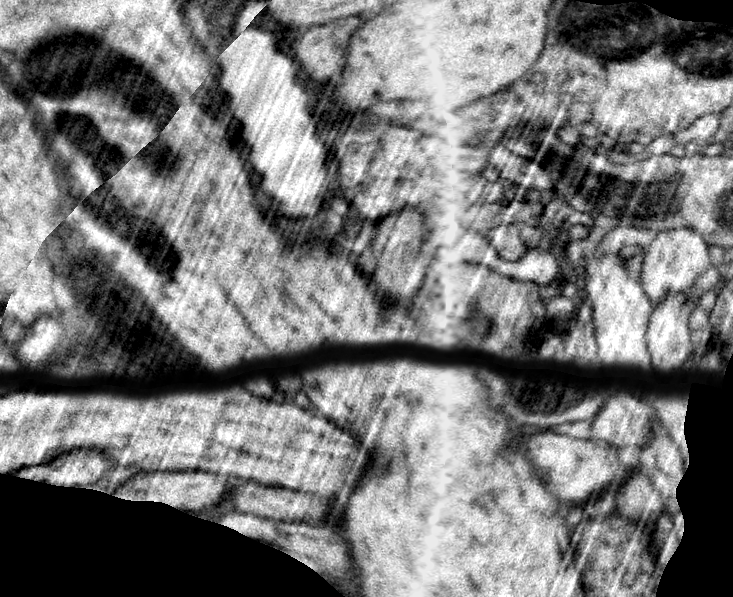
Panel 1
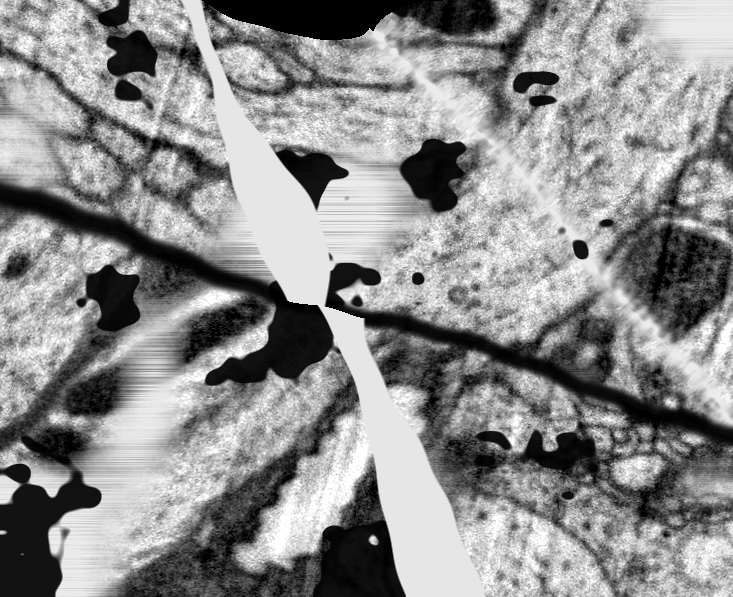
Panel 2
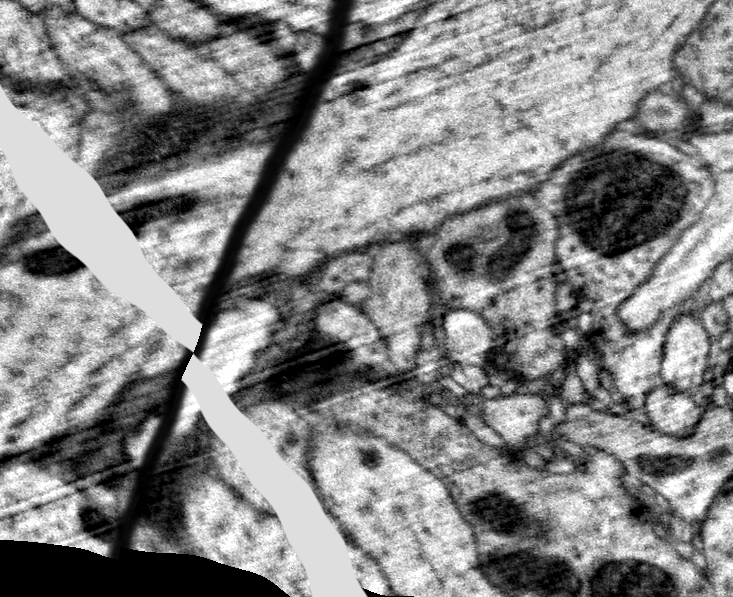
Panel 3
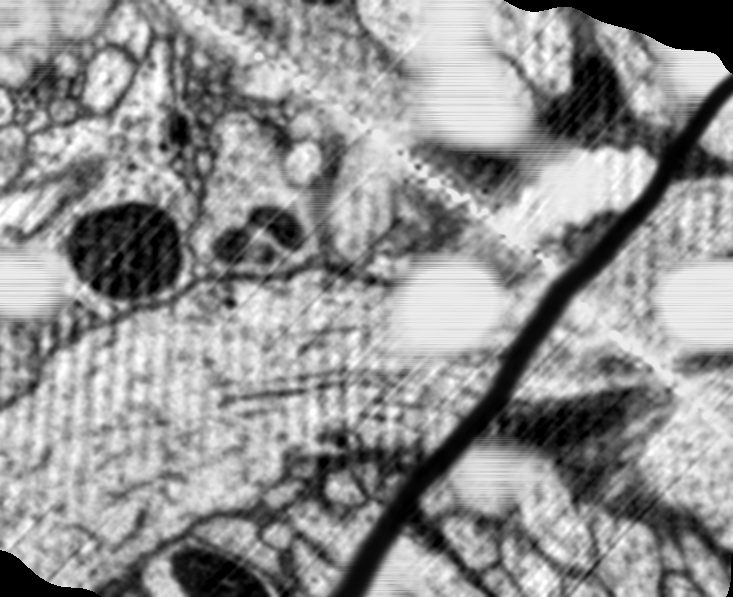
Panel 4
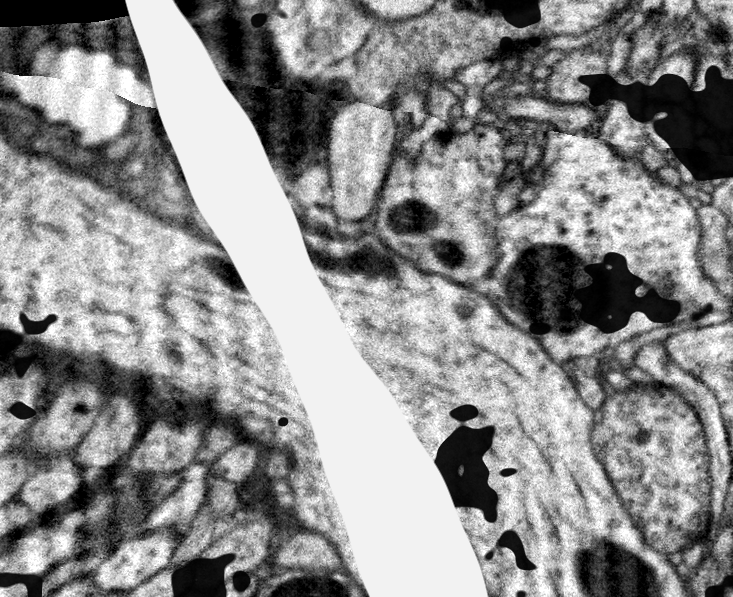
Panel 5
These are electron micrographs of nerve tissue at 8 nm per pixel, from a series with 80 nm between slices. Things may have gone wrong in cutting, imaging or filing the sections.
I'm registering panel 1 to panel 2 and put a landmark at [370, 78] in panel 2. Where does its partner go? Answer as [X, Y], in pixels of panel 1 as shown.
[206, 474]

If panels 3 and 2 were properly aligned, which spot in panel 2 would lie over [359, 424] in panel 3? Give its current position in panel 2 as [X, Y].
[509, 507]

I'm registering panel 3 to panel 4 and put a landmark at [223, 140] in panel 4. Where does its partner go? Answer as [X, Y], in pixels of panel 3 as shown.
[550, 344]

